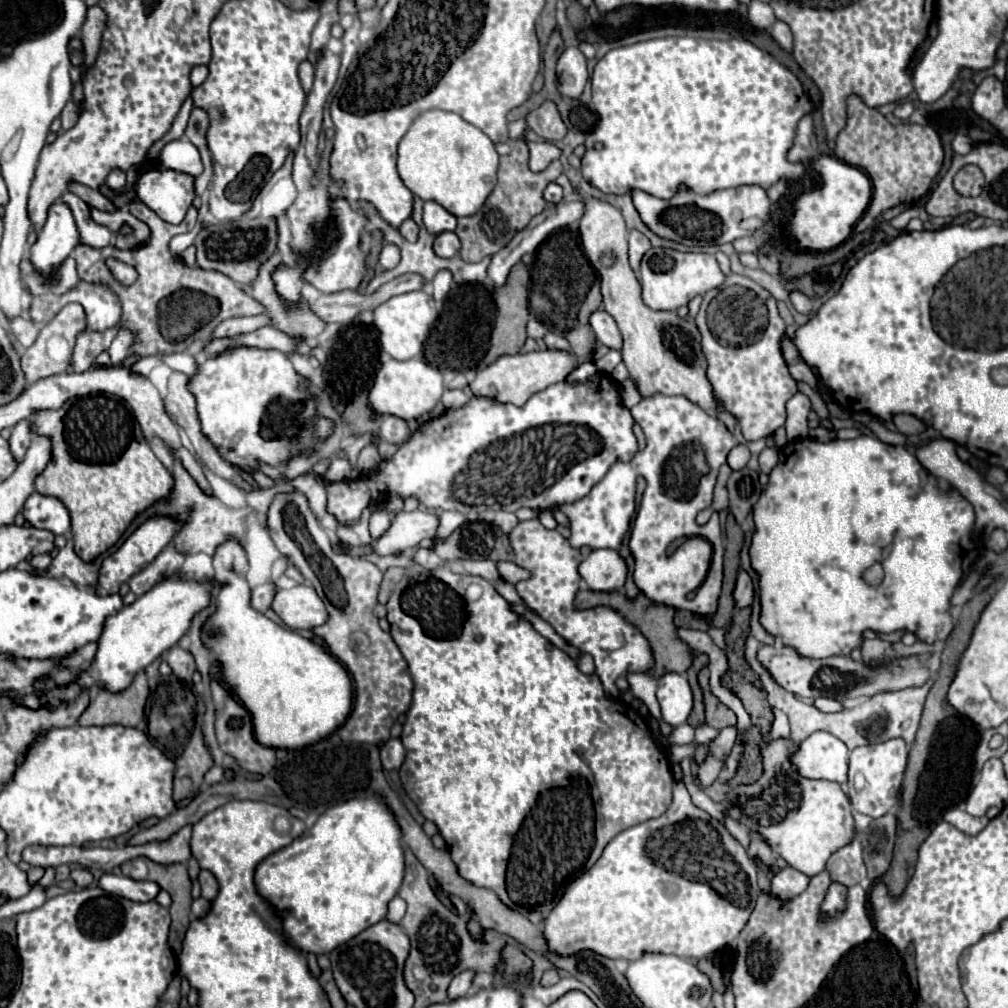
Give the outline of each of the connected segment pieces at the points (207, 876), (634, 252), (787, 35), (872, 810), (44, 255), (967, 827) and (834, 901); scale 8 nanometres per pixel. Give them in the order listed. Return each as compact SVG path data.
M202 870L198 880L200 880L200 886L202 886L202 898L212 902L218 896L218 882L216 882L216 878L208 870Z
M632 230L630 238L628 238L628 256L630 256L630 268L636 274L640 272L640 260L648 250L650 250L650 240L644 234Z
M776 21L774 28L771 32L771 37L784 48L784 50L792 50L792 32L788 28L788 24L782 21Z
M888 740L876 746L860 746L850 752L848 762L848 796L856 812L862 812L872 818L880 818L890 812L898 802L900 784L906 770L908 750L904 740Z
M54 202L48 210L48 220L38 232L38 240L32 246L32 264L44 274L52 276L60 262L70 256L78 244L78 228L72 210L64 202Z
M950 808L950 810L946 812L944 820L946 820L948 824L956 826L958 830L962 830L964 834L970 834L970 836L978 834L978 832L984 830L984 826L988 824L988 818L986 818L986 816L976 818L976 816L970 816L968 812L964 812L964 810L960 810L960 808Z
M832 884L822 904L822 912L826 916L838 916L846 904L846 888L840 884Z

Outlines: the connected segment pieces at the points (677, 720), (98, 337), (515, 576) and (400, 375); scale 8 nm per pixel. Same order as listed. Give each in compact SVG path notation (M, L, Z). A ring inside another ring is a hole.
M668 672L658 680L656 698L662 708L662 718L670 726L680 726L688 720L692 712L692 690L688 686L686 676Z
M114 328L106 330L106 332L82 332L76 338L76 346L74 346L74 372L86 372L96 356L104 350L108 350L110 342L114 340Z
M500 560L496 566L498 566L500 576L510 584L516 584L518 580L524 580L528 576L528 572L524 568L518 568L514 562L508 562L508 560Z
M394 358L384 362L382 368L378 370L374 386L370 390L370 406L378 414L394 414L402 420L418 420L436 406L442 394L444 394L444 378L436 368L428 366L422 360L398 362Z

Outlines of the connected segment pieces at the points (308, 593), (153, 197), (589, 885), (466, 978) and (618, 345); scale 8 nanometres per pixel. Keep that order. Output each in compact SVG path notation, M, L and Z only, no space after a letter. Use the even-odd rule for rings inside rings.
M298 584L290 590L278 590L272 610L294 630L312 630L328 620L328 610L312 586Z
M150 170L140 176L136 194L162 220L180 224L194 200L194 188L190 188L190 180L194 178L174 170Z
M676 782L674 800L660 818L646 820L622 830L604 848L600 860L566 888L562 900L544 922L546 940L550 948L558 952L558 956L590 948L592 952L598 952L602 956L624 960L636 960L638 956L642 956L642 952L662 952L702 960L730 944L746 926L746 920L754 910L758 896L756 874L756 866L748 858L740 842L726 830L724 824L692 804L684 782ZM708 876L716 876L716 890L708 884ZM736 880L744 882L742 892L738 886L738 900L732 888L736 886Z
M474 970L460 972L460 974L452 980L452 984L450 984L450 988L448 988L448 998L454 1000L454 998L458 998L458 996L466 996L468 990L472 988L472 978L474 978L474 974L476 974Z
M596 310L592 316L590 316L590 326L592 330L596 332L598 340L612 348L612 350L622 350L622 334L618 330L618 326L614 324L614 318L604 312L604 310Z

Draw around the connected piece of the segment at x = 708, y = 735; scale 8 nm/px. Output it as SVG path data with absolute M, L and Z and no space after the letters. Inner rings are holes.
M704 724L704 726L698 726L698 728L696 728L696 738L698 738L698 742L700 742L700 744L710 744L718 734L720 734L720 732L718 732L716 728L708 726L708 724Z

